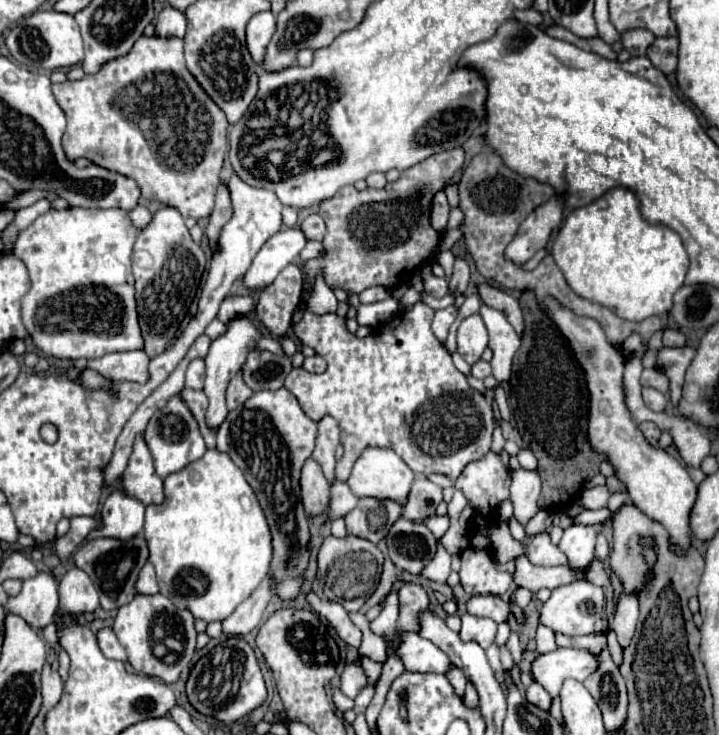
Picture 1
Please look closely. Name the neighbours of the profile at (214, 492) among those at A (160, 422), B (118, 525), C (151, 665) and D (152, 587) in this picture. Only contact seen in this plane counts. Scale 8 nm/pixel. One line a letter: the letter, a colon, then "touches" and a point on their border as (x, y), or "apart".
A: touches (185, 464)
B: touches (143, 518)
C: touches (177, 606)
D: touches (155, 574)

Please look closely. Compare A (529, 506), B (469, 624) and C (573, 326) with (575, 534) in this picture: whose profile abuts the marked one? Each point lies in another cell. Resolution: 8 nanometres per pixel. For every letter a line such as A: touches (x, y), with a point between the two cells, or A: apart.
A: apart
B: apart
C: apart

